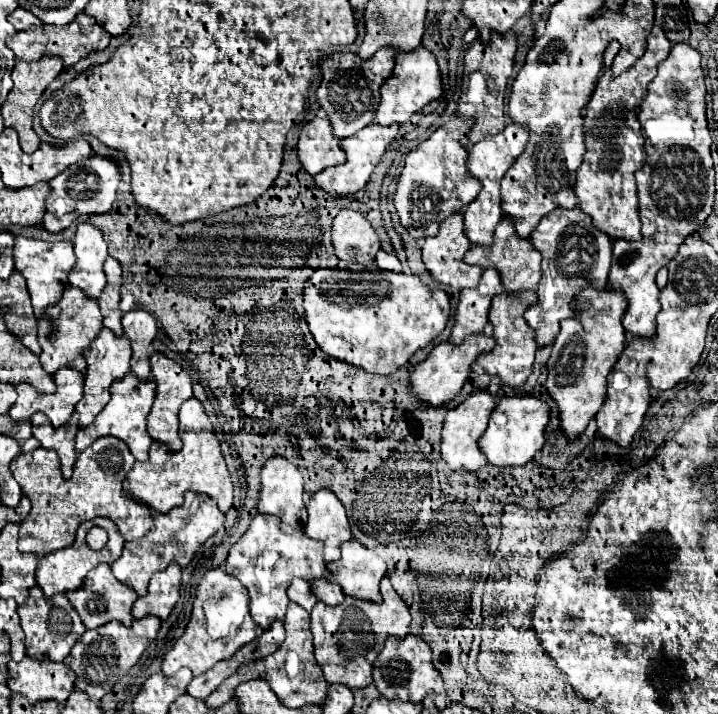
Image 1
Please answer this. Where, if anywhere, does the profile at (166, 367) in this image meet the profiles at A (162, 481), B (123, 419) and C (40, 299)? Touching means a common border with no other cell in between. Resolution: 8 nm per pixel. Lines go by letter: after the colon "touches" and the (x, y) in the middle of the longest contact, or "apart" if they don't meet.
A: touches (178, 430)
B: touches (151, 407)
C: apart

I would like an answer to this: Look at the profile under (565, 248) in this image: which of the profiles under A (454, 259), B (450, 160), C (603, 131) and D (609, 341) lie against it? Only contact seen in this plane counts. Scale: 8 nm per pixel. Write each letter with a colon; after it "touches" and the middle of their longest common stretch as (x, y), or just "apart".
A: apart
B: apart
C: touches (592, 222)
D: touches (572, 307)

